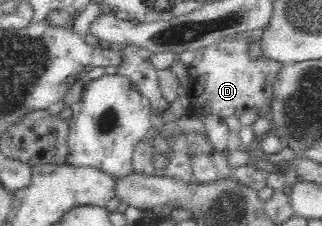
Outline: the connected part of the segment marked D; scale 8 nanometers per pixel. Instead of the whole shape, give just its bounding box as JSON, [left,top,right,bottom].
[186,29,282,117]

